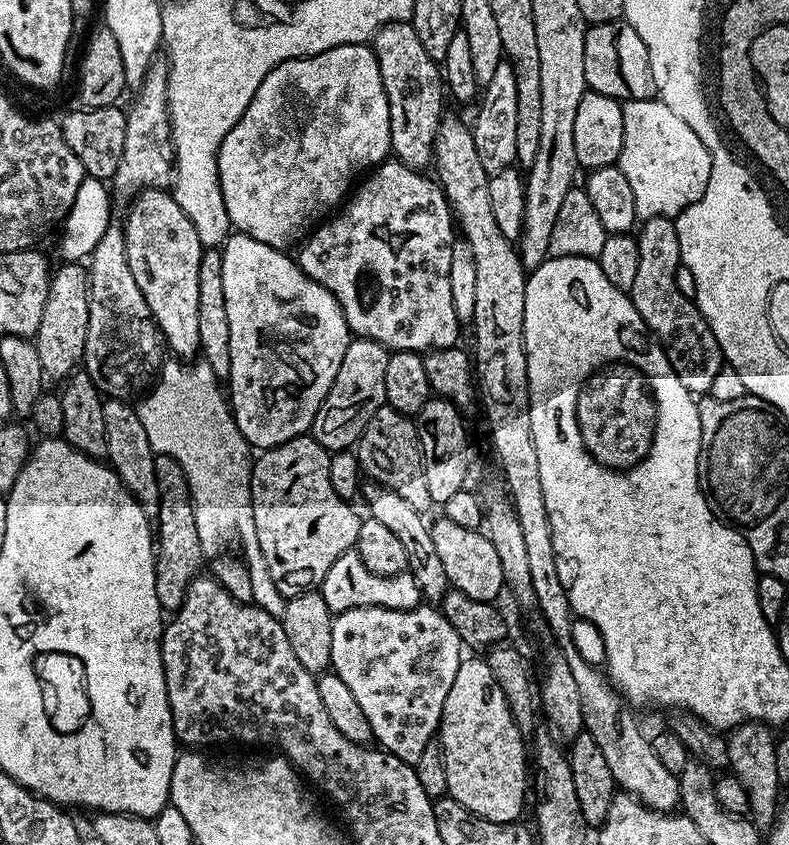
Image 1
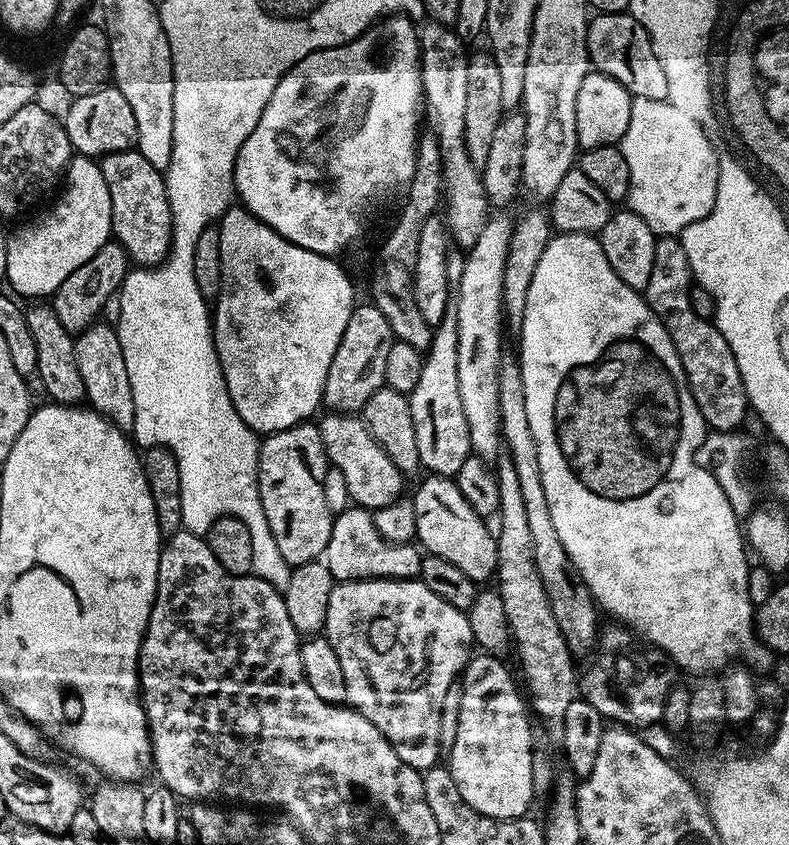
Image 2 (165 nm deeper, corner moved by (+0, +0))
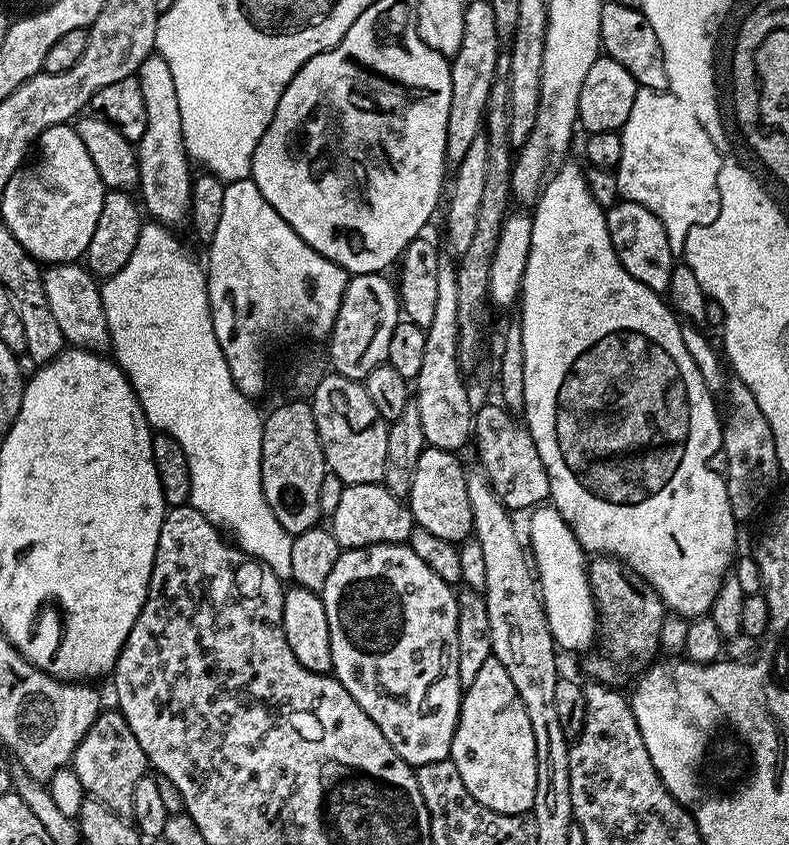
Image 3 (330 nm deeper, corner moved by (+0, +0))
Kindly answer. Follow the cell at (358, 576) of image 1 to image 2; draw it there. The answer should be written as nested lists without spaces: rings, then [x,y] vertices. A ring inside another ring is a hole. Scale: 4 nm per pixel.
[[[355,506],[348,507],[344,512],[335,513],[330,530],[330,542],[326,546],[322,560],[326,565],[326,570],[336,582],[341,580],[414,580],[419,577],[422,570],[422,552],[415,543],[391,544],[386,542],[382,534],[378,534],[378,526],[374,526],[372,512],[367,508]]]

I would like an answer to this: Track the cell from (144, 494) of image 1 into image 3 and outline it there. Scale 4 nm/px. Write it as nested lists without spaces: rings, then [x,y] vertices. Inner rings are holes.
[[[73,262],[70,264],[53,264],[43,269],[44,289],[46,290],[46,302],[50,302],[50,310],[54,313],[54,318],[58,322],[58,327],[62,329],[65,341],[73,349],[85,352],[107,353],[112,347],[108,321],[106,320],[106,310],[102,310],[102,294],[97,277],[88,271],[83,263]]]

